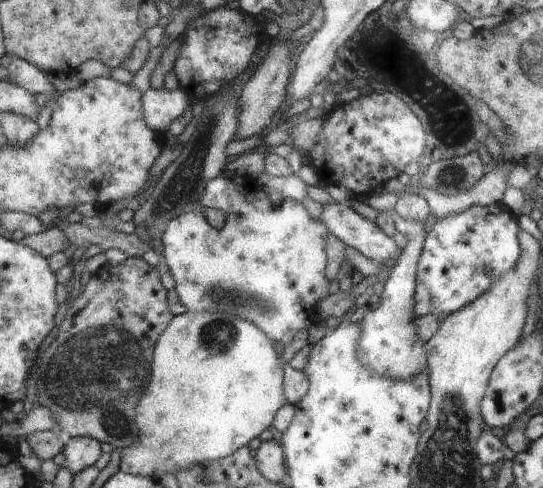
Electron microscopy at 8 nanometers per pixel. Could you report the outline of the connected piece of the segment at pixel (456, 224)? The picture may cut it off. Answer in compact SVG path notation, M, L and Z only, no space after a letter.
M500 203L491 207L472 206L464 213L438 219L432 230L426 234L420 263L418 263L419 274L416 276L416 282L426 286L431 293L433 305L431 313L436 317L441 313L446 316L453 314L456 310L473 302L480 294L484 294L492 286L493 277L513 269L520 255L520 244L517 238L519 229L518 216Z

